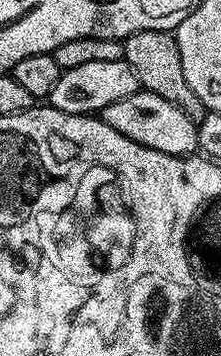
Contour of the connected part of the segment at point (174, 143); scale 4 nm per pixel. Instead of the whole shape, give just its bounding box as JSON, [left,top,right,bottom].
[101,91,199,157]

